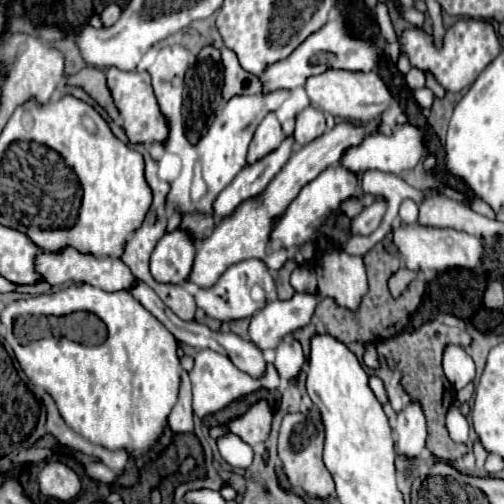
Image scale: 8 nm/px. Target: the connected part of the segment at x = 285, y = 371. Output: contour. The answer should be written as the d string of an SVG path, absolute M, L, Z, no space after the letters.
M290 335L286 337L278 347L276 347L276 361L274 361L274 367L278 369L280 377L286 379L286 381L292 381L294 377L300 375L302 367L304 367L306 359L304 359L304 353L302 353L302 347L300 343Z

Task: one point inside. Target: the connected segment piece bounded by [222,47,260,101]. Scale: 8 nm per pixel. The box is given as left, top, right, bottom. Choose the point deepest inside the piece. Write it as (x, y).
(237, 81)

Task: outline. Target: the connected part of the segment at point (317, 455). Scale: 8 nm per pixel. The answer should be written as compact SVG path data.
M318 409L308 411L308 415L290 413L284 417L280 435L278 435L278 457L282 461L286 479L292 487L302 487L308 495L318 497L318 499L326 499L334 491L332 475L328 473L328 469L322 461L322 447L324 447L324 427L322 427Z

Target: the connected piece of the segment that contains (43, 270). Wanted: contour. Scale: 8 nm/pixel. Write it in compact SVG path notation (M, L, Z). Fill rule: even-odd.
M64 249L64 253L42 253L40 257L36 257L36 271L40 275L44 275L44 281L54 287L58 287L66 281L74 281L74 283L90 283L108 293L114 293L114 291L128 291L128 289L136 287L136 283L138 283L136 277L132 275L132 271L120 259L92 257L92 255L78 253L76 249Z

